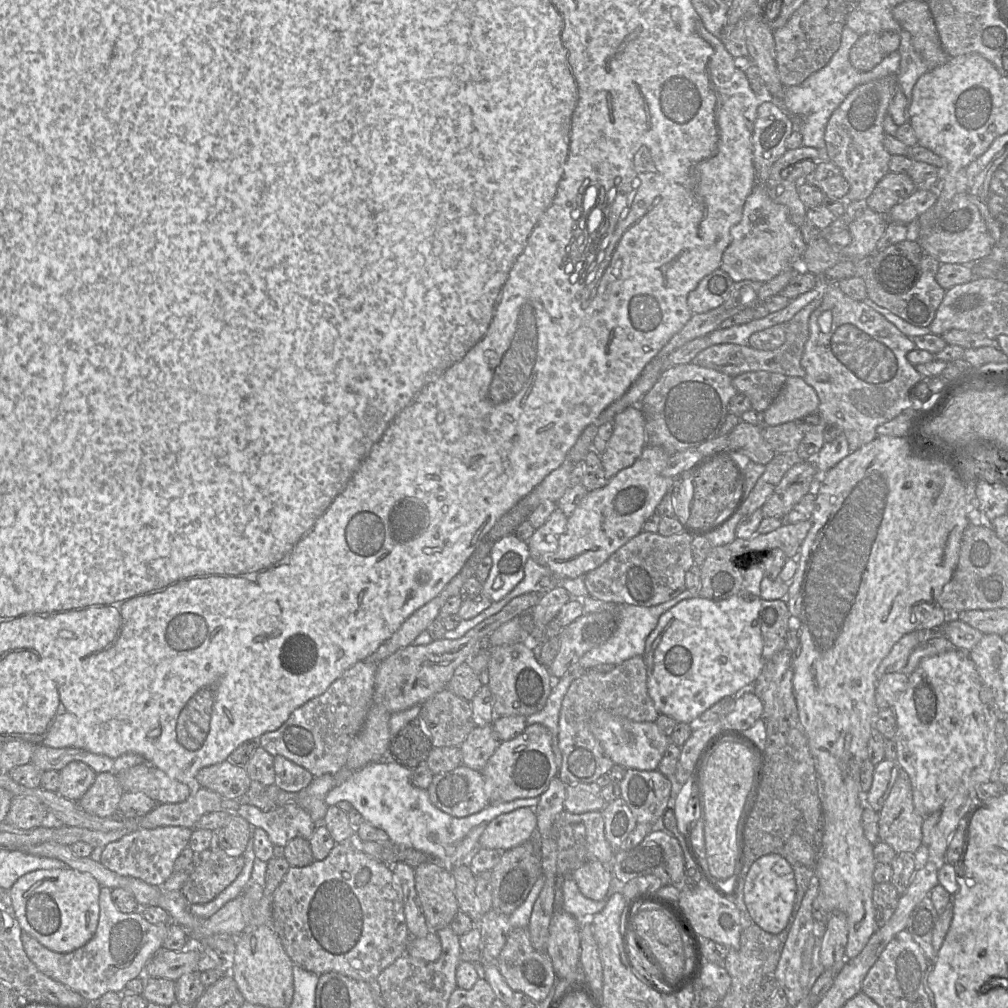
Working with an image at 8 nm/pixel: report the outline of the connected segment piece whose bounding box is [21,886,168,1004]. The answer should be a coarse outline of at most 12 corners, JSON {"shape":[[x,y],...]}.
{"shape":[[100,888],[98,926],[57,953],[22,931],[46,976],[89,1004],[123,992],[163,948],[168,923],[128,914]]}

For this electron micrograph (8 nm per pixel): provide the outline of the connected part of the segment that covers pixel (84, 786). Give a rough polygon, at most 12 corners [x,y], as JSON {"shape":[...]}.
{"shape":[[73,761],[60,772],[57,793],[77,802],[97,774]]}

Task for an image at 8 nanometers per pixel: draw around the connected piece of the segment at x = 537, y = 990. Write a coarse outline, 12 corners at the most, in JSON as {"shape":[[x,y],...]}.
{"shape":[[528,927],[511,928],[497,966],[514,992],[543,1001],[557,982]]}

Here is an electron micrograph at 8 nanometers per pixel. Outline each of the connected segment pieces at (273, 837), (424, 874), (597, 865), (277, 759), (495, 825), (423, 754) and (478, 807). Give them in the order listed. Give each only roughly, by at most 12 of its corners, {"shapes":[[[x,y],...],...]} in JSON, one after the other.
{"shapes":[[[296,802],[268,812],[243,804],[236,813],[263,829],[274,846],[296,837],[309,840],[317,828]],[[435,860],[415,868],[430,931],[459,911],[450,871]],[[599,861],[583,864],[570,876],[585,897],[607,897],[613,877]],[[274,756],[275,785],[300,792],[314,779],[308,770]],[[535,807],[494,818],[479,847],[506,851],[531,840]],[[419,718],[390,743],[393,761],[412,770],[426,763],[431,735]],[[464,765],[434,775],[435,807],[456,818],[489,805],[482,772]]]}

